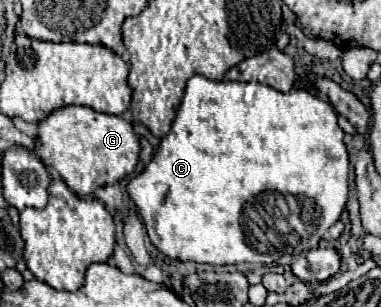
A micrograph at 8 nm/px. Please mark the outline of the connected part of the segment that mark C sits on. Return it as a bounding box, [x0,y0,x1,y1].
[128,75,350,265]

